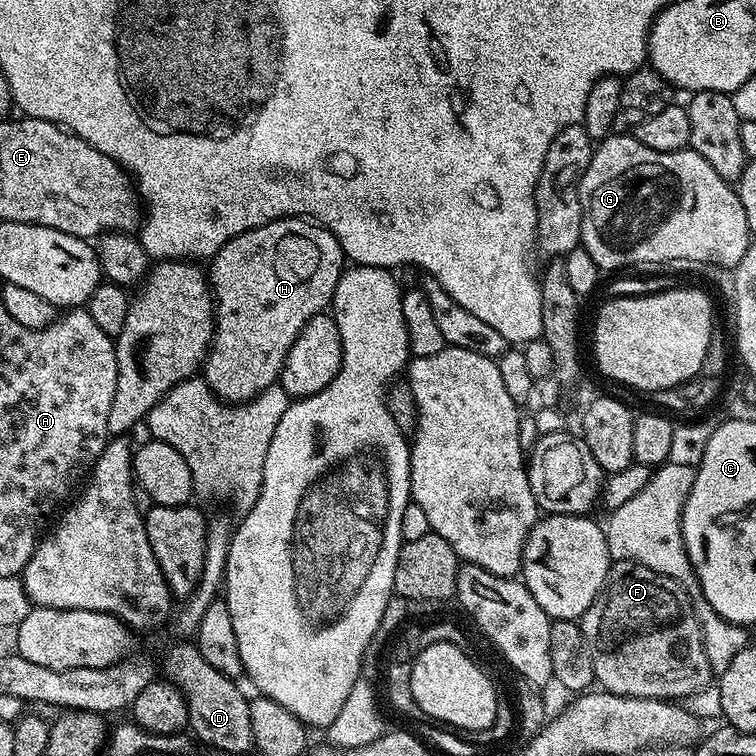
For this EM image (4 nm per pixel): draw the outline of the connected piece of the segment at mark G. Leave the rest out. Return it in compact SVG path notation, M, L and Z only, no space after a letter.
M613 134L595 145L580 179L580 196L580 243L605 273L631 264L668 264L671 260L693 260L732 270L750 243L748 212L742 210L739 191L691 147L681 152L659 152L642 146L635 135Z

